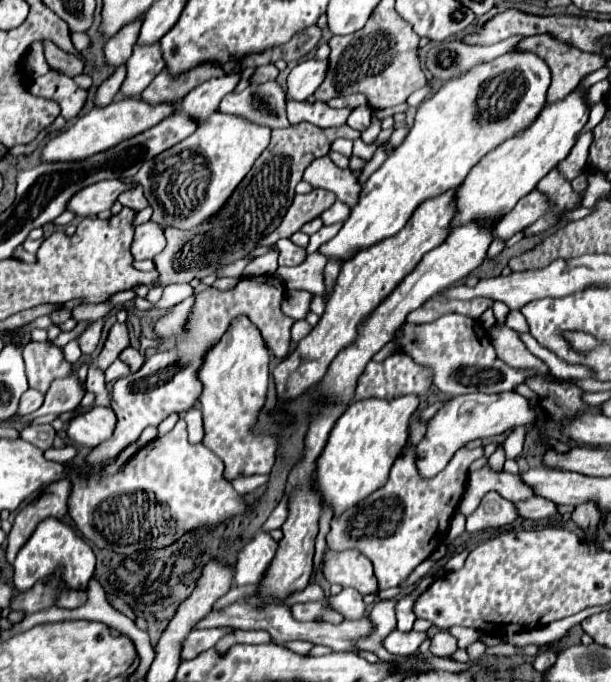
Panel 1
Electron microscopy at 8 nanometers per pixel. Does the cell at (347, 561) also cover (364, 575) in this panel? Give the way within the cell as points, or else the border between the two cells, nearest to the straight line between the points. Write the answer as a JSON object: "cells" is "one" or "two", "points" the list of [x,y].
{"cells":"one","points":[[353,568]]}

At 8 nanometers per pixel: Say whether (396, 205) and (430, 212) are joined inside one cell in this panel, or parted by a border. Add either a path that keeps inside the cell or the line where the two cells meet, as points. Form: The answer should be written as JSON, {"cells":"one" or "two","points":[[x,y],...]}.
{"cells":"two","points":[[405,227],[406,222],[417,211],[421,203],[425,203],[427,199],[434,199],[434,196],[440,195]]}

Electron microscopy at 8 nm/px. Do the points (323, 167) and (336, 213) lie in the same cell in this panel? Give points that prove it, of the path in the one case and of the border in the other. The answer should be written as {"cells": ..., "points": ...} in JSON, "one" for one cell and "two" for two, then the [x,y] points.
{"cells":"two","points":[[337,199],[344,202],[344,204],[347,204],[351,209]]}

